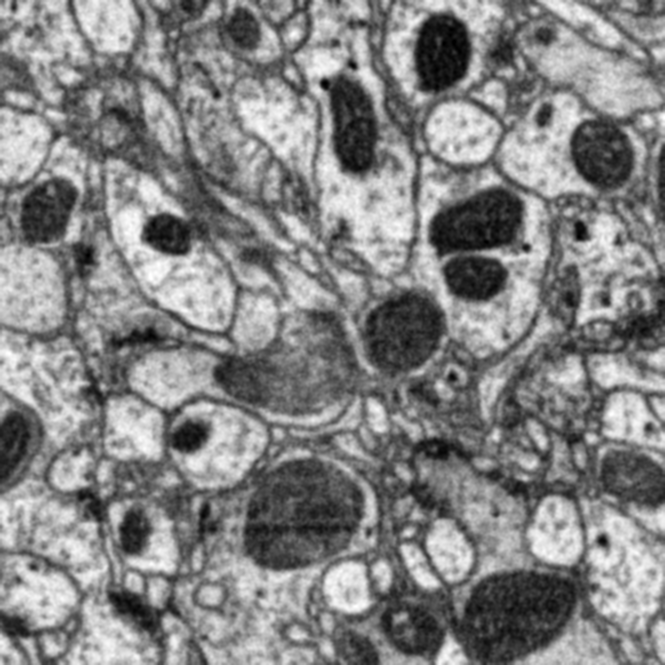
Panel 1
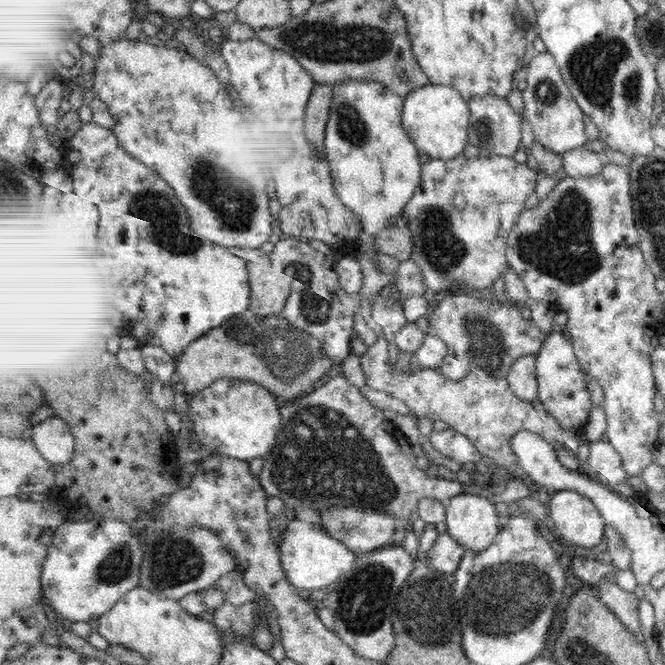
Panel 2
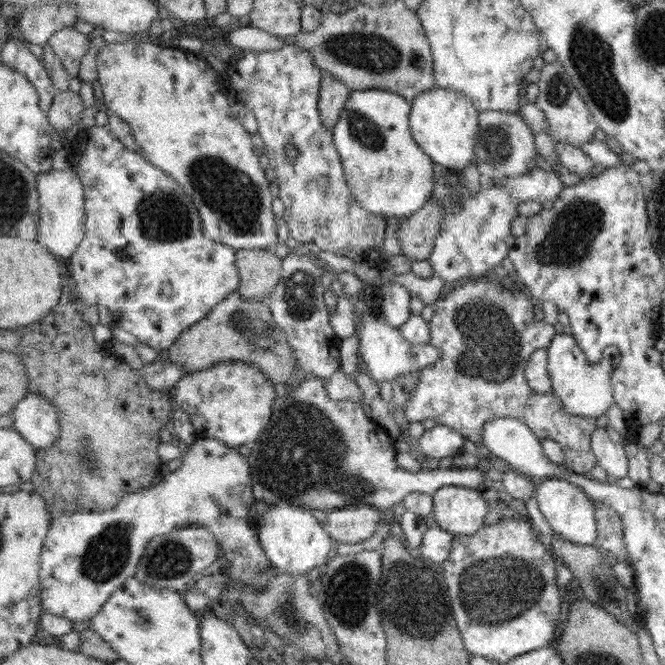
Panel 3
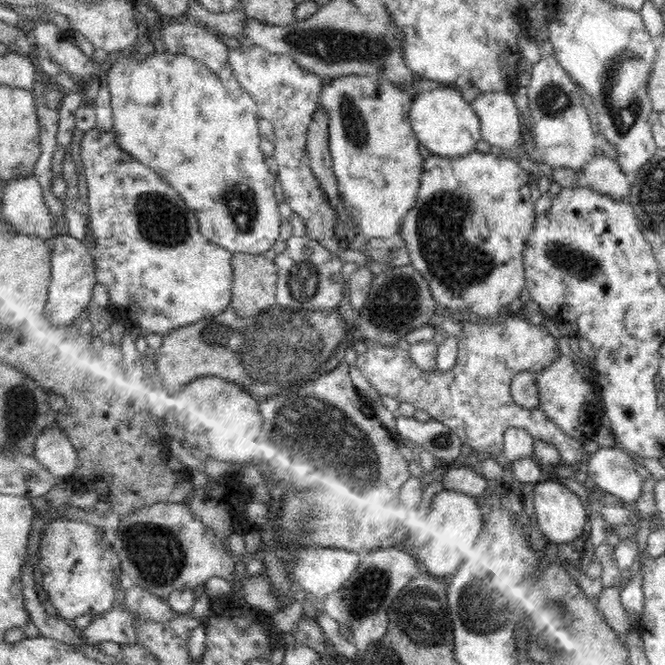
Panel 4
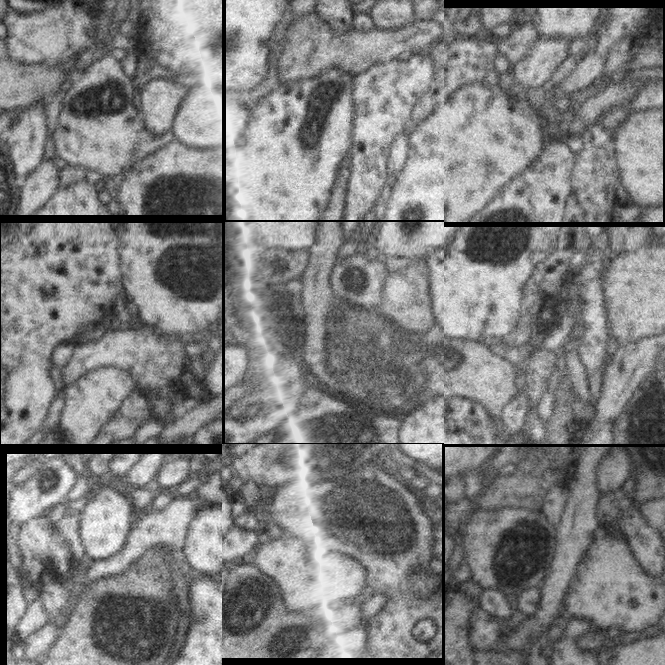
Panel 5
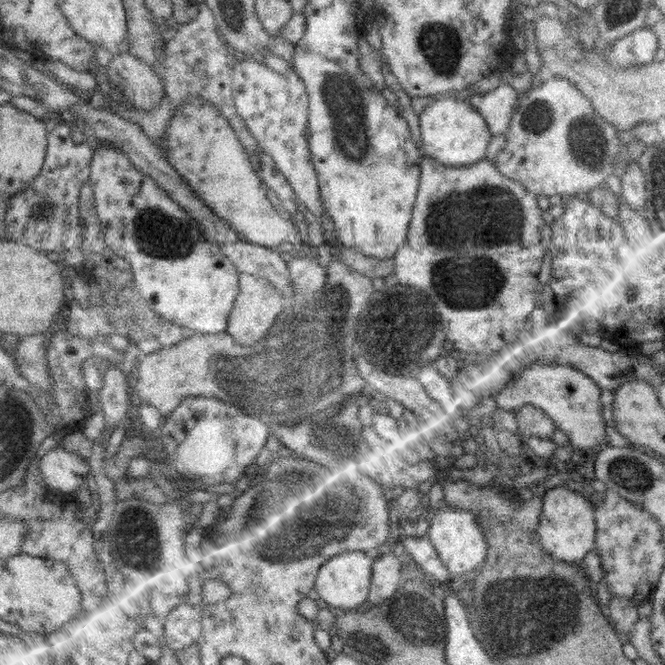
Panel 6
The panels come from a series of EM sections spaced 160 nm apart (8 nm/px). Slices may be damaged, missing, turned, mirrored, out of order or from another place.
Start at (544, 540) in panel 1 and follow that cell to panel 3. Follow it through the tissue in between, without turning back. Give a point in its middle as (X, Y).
(570, 512)

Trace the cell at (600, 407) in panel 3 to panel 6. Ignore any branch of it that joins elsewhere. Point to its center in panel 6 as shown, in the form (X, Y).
(572, 399)

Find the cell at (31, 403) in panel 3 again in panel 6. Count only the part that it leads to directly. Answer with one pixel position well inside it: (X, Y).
(64, 471)

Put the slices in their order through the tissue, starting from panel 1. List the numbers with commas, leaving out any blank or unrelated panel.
1, 6, 5, 4, 2, 3

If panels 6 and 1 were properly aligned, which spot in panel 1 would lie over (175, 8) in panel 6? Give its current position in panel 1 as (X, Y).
(180, 5)

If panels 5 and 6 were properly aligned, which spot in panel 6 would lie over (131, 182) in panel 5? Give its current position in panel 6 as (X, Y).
(526, 197)

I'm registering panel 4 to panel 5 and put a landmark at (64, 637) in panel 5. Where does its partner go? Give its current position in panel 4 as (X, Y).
(598, 629)

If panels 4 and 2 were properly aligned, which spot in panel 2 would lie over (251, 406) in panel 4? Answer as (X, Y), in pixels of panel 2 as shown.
(269, 415)

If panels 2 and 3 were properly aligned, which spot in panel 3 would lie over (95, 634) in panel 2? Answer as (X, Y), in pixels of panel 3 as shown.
(84, 628)

